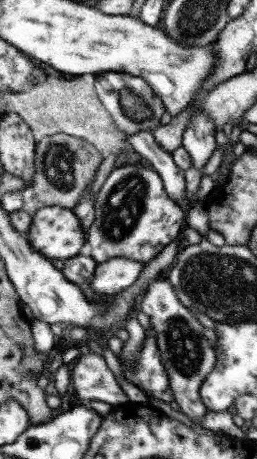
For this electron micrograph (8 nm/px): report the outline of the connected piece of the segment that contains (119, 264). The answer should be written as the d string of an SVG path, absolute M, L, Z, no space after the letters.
M120 257L100 263L91 277L92 291L100 295L117 294L138 280L143 267L142 263Z

